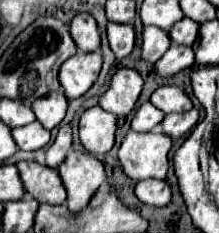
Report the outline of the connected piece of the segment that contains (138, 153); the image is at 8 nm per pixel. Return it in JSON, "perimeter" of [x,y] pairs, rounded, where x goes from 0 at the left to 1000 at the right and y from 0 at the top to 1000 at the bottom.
{"perimeter":[[[594,562],[539,639],[539,682],[557,700],[566,742],[603,777],[758,768],[776,631],[785,597],[758,588],[740,562]]]}

